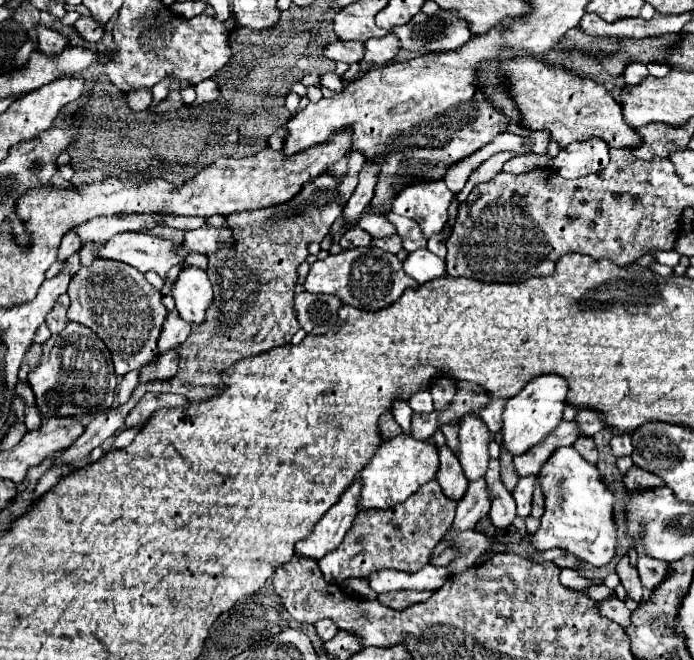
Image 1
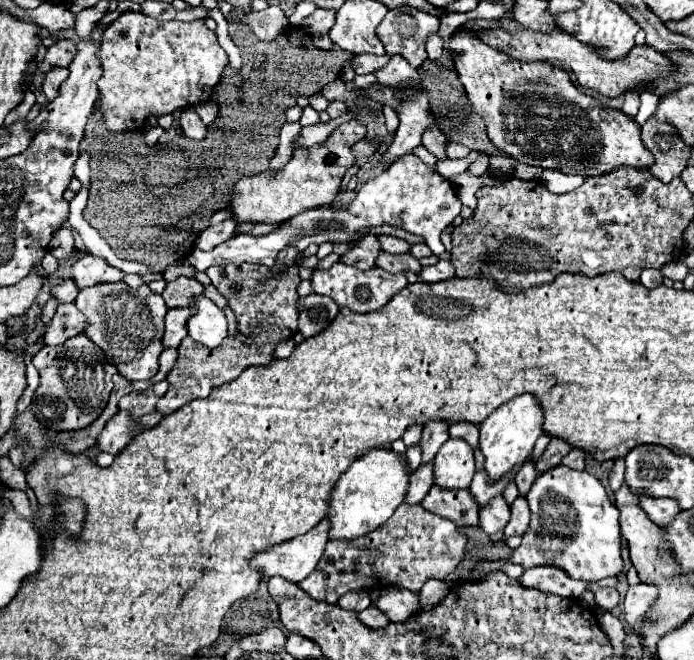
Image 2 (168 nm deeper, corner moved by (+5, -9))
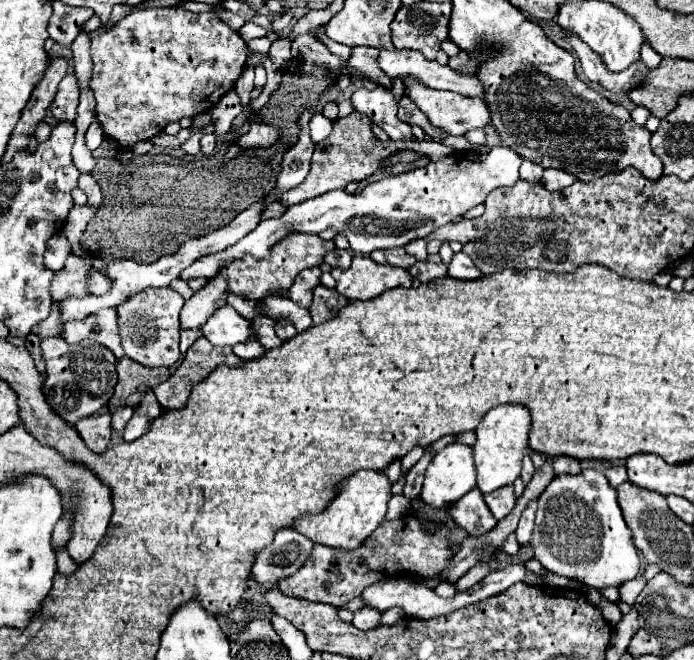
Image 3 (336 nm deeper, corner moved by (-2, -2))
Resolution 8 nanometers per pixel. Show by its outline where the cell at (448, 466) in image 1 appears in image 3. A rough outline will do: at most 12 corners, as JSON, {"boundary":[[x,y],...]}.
{"boundary":[[478,488],[448,512],[470,536],[488,534],[498,522]]}

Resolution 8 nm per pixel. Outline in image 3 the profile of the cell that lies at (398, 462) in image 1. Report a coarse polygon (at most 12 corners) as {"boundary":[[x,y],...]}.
{"boundary":[[360,470],[292,528],[314,544],[358,548],[386,516],[392,484]]}

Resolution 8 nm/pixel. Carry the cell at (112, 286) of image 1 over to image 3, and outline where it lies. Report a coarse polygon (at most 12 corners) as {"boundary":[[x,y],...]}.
{"boundary":[[148,288],[118,306],[128,358],[172,366],[180,308],[172,288]]}

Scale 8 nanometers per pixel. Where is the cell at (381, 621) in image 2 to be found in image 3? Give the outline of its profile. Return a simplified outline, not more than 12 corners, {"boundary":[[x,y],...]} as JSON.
{"boundary":[[372,608],[354,612],[352,626],[358,630],[374,630],[380,612]]}

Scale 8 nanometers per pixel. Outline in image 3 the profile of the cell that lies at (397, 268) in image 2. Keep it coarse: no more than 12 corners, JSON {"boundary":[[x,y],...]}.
{"boundary":[[416,262],[408,272],[420,282],[448,274],[444,264]]}

